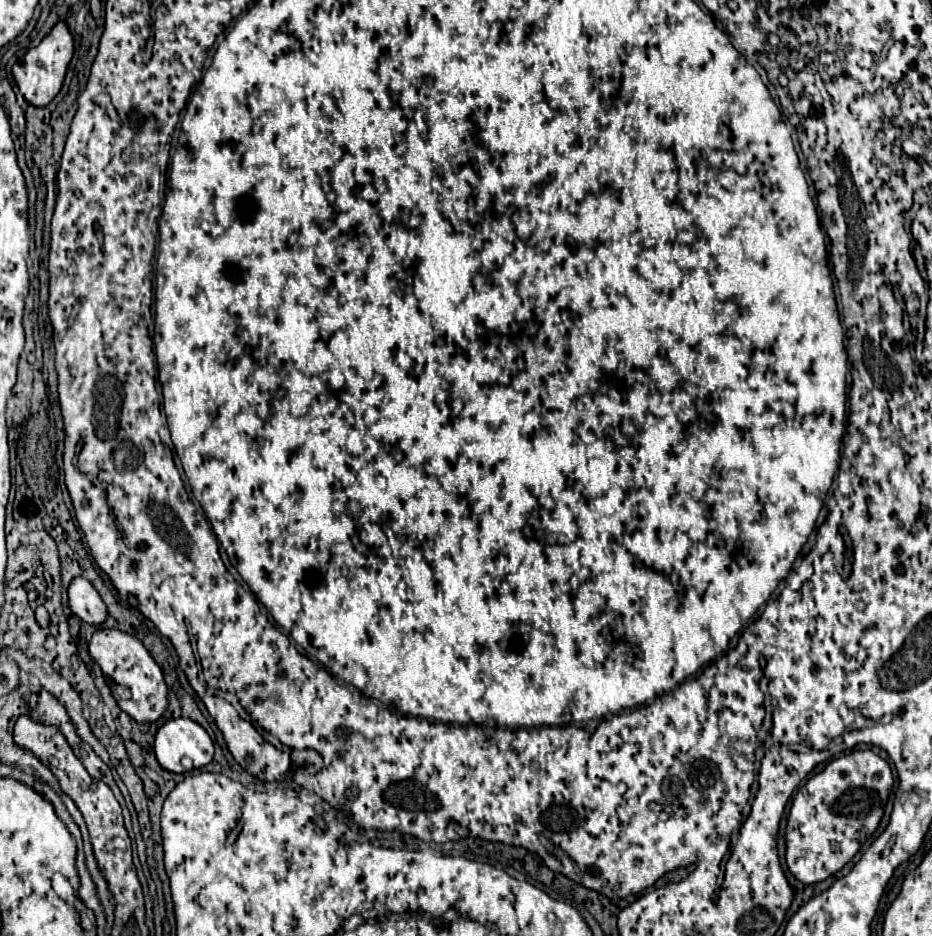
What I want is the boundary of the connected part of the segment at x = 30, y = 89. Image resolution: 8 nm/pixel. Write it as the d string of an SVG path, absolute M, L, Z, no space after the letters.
M58 22L52 32L30 52L26 52L24 58L20 58L14 66L12 66L12 76L18 84L18 90L22 92L22 96L26 98L28 104L32 106L46 106L52 102L52 98L60 92L68 64L72 60L74 54L74 42L72 42L72 34L68 30L68 26L64 22Z

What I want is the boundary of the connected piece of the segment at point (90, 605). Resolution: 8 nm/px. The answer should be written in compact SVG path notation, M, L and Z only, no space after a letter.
M76 576L68 586L68 606L74 616L88 624L102 624L108 616L106 604L96 588L82 576Z

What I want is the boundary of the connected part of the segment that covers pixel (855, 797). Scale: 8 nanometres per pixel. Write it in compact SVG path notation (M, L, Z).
M856 750L838 760L832 760L822 772L812 776L796 792L786 820L786 866L790 874L804 884L816 884L826 880L834 872L838 872L846 862L850 862L854 854L860 850L858 830L862 828L862 822L872 822L872 828L874 830L878 828L884 816L884 806L888 802L892 784L894 784L894 776L890 766L872 750L864 750L864 752Z

